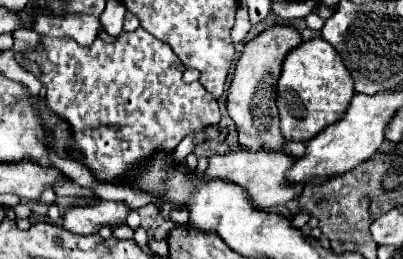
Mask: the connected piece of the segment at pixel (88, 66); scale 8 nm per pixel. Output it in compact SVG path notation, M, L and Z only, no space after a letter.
M136 29L132 33L120 33L114 41L106 43L96 39L90 47L80 47L72 39L44 39L42 51L24 53L26 59L40 63L42 67L42 85L46 85L46 103L56 113L62 115L64 121L70 123L76 143L72 143L72 151L76 151L76 161L84 163L92 175L106 183L118 183L132 169L152 155L158 149L172 153L176 145L190 133L196 135L196 143L202 141L204 125L214 125L220 121L218 101L208 93L200 81L184 83L182 73L184 65L178 55L172 51L168 43L162 43L154 35L144 29Z

